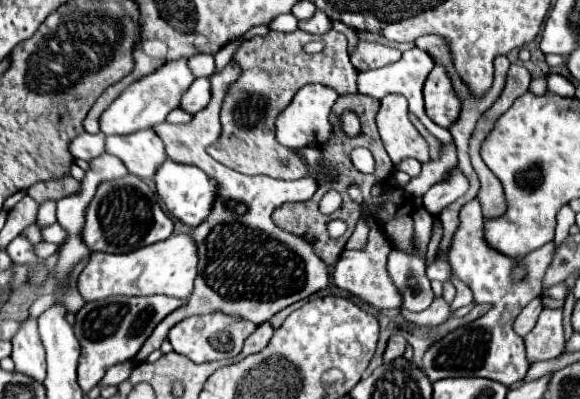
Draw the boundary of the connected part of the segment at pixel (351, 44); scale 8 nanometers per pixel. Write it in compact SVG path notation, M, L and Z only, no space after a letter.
M332 20L333 22L333 29L337 29L340 32L344 33L348 40L348 54L351 55L354 51L354 48L357 43L357 35L356 32L347 26L345 26L341 22L337 22L337 20Z

